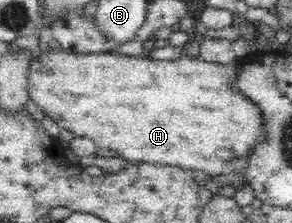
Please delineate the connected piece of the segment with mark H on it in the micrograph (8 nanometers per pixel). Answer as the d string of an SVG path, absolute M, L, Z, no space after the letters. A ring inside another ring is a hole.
M50 49L41 51L41 56L35 58L31 54L29 60L29 72L27 72L27 79L29 79L29 99L41 108L44 115L55 121L61 130L71 130L75 137L85 137L93 140L95 145L99 148L108 148L113 150L117 157L123 158L127 162L145 162L151 165L161 166L175 166L187 171L202 171L213 177L219 175L228 175L236 173L242 175L248 168L248 161L250 153L254 150L253 146L266 138L266 132L263 132L263 118L261 118L261 110L253 104L247 102L247 97L241 92L233 88L233 78L237 74L237 61L231 61L227 64L221 64L211 61L201 60L194 56L181 56L175 60L153 60L149 56L133 57L129 55L117 55L109 53L91 53L91 54L75 54L67 52L63 49Z

